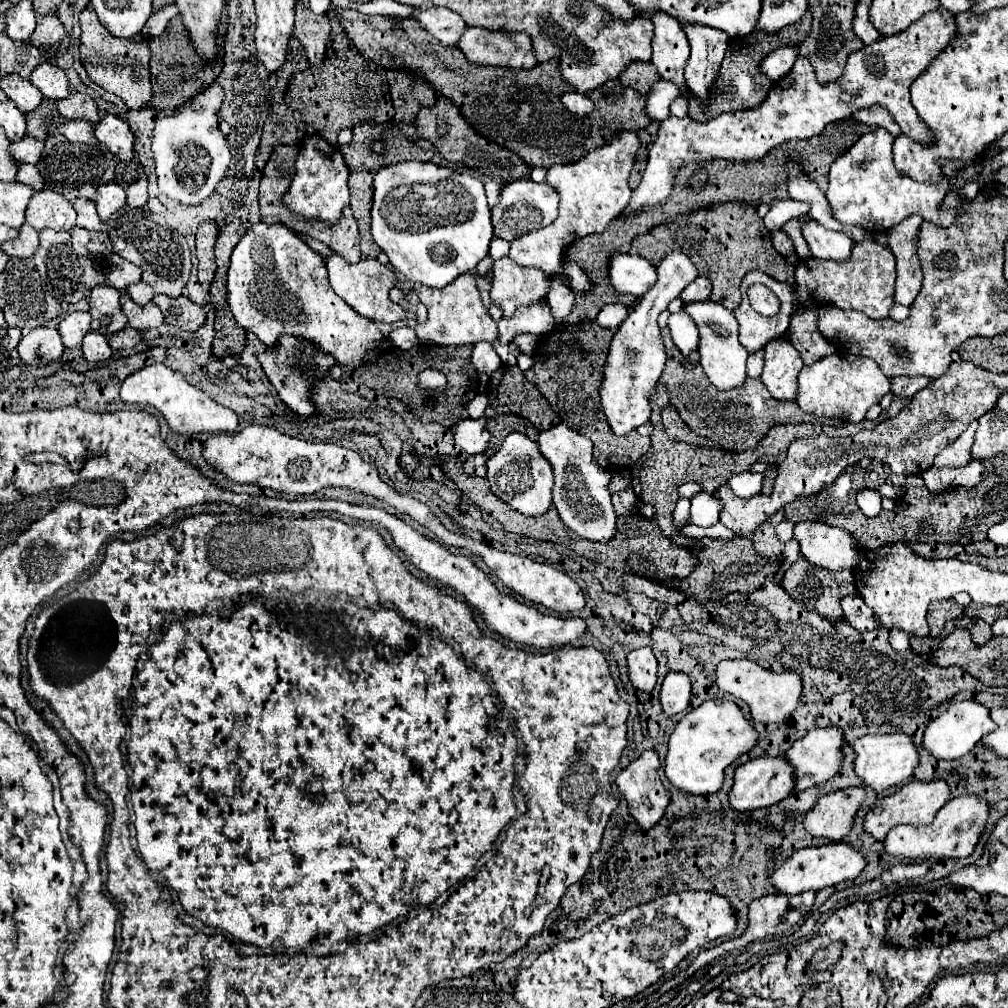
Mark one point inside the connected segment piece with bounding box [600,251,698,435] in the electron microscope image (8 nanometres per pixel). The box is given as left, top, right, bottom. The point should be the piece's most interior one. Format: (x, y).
(636, 359)

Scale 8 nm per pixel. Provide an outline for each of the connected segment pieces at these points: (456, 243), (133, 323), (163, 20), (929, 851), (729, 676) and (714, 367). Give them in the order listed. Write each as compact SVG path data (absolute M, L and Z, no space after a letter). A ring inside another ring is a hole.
M400 161L382 167L374 177L370 233L374 243L388 255L390 265L408 281L442 289L458 275L472 271L486 255L494 237L490 209L484 195L484 185L474 175L456 173L432 161Z
M124 299L122 301L122 313L128 319L128 325L140 331L152 329L152 327L160 327L164 323L164 315L160 313L160 309L154 303L148 305L138 305L132 299Z
M172 3L172 5L164 5L160 11L156 11L156 13L150 15L146 27L142 29L142 35L148 37L148 39L160 35L160 33L166 29L168 21L170 21L172 17L176 16L176 13L178 13L178 7L176 7L174 3Z
M962 795L950 799L936 815L930 825L916 827L916 825L898 825L892 829L884 839L884 849L890 855L902 855L908 859L930 859L930 857L968 857L972 855L978 839L982 837L988 821L990 805L978 795Z
M734 659L734 661L722 661L716 669L718 675L718 687L724 693L730 693L744 703L748 703L752 719L762 721L762 723L772 723L772 721L784 721L786 715L790 715L796 705L800 703L802 695L802 679L794 671L784 671L784 673L774 673L770 669L760 667L754 661L746 659Z
M704 301L704 303L690 303L684 305L684 311L690 315L698 329L698 355L700 355L700 365L704 367L704 373L708 375L710 383L716 385L718 389L734 389L740 387L746 379L746 359L748 351L744 345L738 341L738 321L732 311L728 311L724 305L714 303L714 301Z

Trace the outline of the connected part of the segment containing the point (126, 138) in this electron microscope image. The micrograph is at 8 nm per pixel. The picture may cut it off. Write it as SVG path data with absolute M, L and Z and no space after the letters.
M104 115L96 125L96 139L106 145L120 161L134 159L134 135L122 117Z

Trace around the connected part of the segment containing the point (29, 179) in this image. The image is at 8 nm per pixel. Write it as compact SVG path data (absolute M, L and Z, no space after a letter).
M20 165L18 181L24 185L30 185L34 191L40 191L44 187L44 181L42 181L42 177L34 165Z

